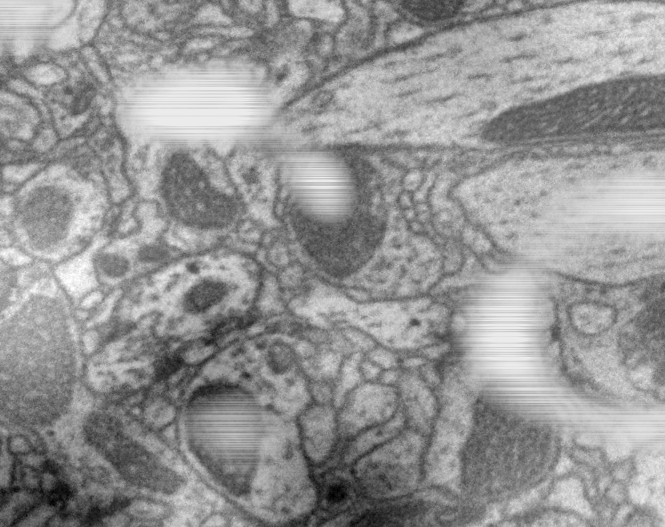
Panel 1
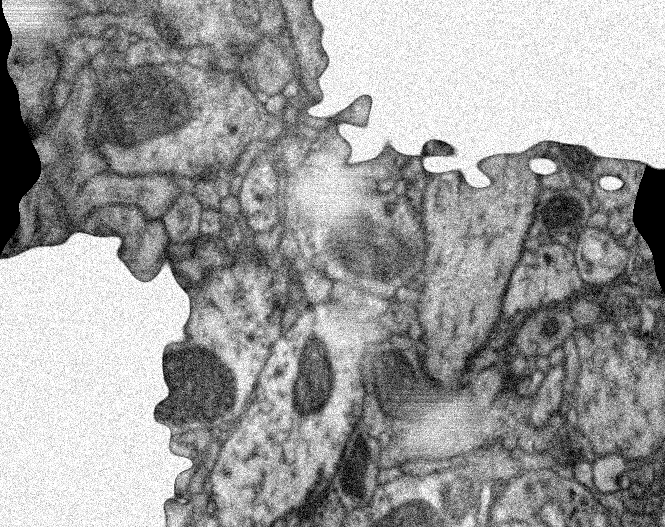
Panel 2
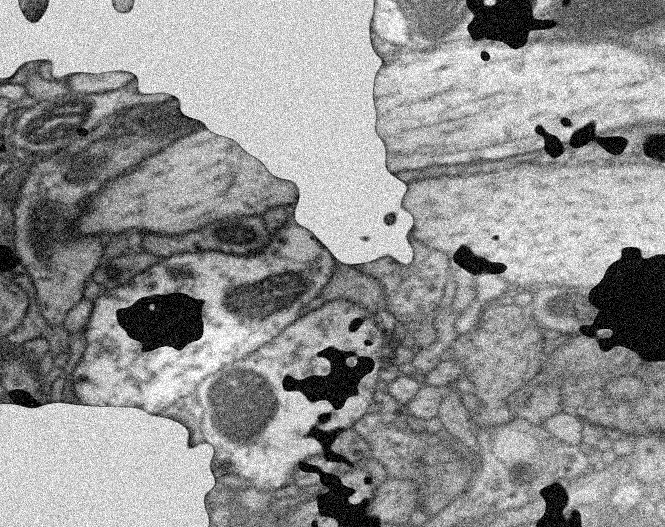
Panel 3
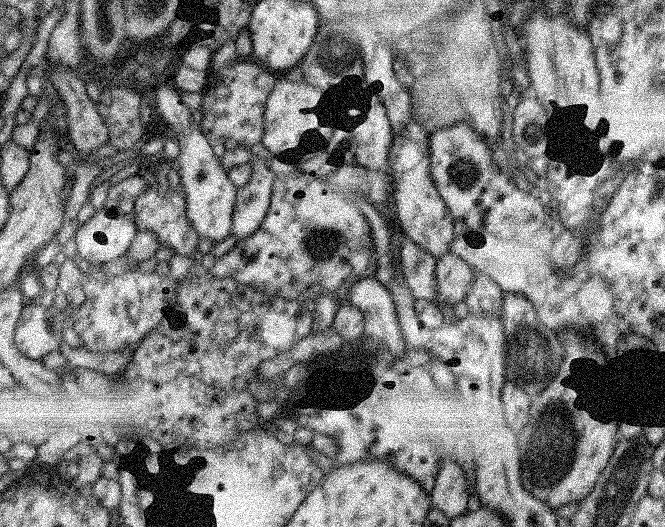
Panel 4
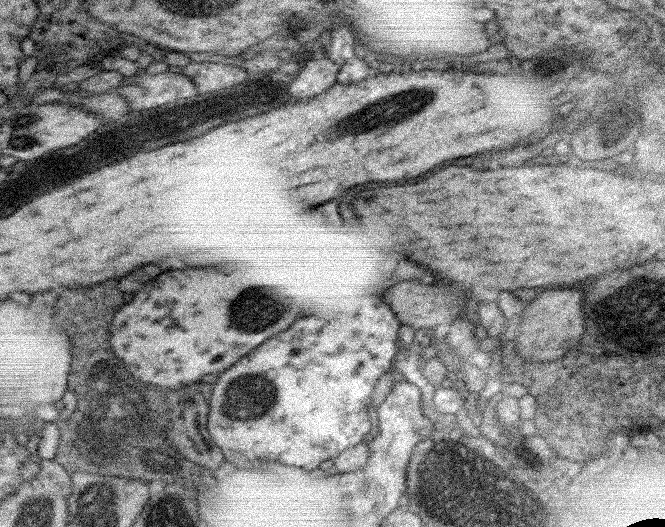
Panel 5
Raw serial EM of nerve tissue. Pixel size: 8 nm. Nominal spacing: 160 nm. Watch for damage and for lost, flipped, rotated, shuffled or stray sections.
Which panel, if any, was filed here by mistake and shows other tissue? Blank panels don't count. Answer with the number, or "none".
4

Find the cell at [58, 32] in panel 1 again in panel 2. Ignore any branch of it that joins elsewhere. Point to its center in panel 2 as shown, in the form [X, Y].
[606, 471]

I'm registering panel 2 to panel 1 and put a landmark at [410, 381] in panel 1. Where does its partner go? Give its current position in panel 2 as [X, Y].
[206, 200]

